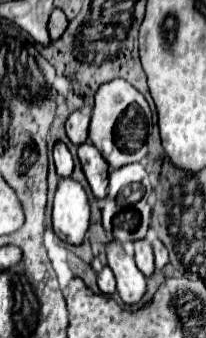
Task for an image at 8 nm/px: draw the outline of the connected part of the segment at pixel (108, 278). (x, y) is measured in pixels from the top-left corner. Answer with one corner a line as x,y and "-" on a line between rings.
104,267
104,271
98,273
98,287
106,295
112,295
116,291
116,279
114,279
114,273
110,267

